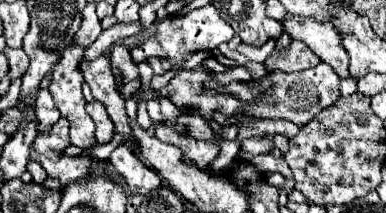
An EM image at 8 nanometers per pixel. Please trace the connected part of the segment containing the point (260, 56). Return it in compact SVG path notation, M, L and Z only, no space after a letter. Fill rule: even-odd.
M268 40L264 46L260 46L260 48L252 48L252 46L248 46L248 44L240 44L238 46L238 52L242 54L242 56L246 56L248 60L252 60L252 62L264 62L272 52L274 52L274 48L276 48L276 40Z

